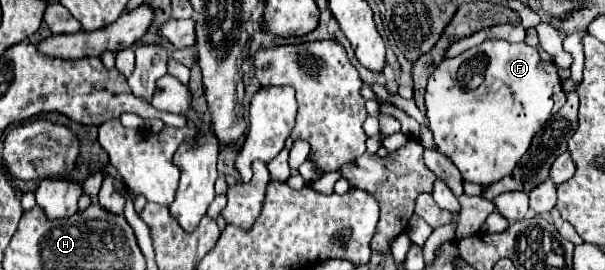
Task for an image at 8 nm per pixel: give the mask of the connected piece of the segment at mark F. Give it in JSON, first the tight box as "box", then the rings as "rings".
{"box":[425,39,565,185],"rings":[[[487,39],[483,41],[481,45],[453,57],[453,59],[445,59],[435,71],[433,75],[429,77],[429,83],[427,83],[427,91],[425,91],[425,109],[427,109],[427,117],[429,117],[429,123],[431,123],[431,131],[435,135],[435,143],[437,143],[437,151],[439,153],[445,153],[453,165],[461,171],[463,179],[465,181],[471,181],[471,183],[479,183],[479,185],[491,185],[495,181],[501,181],[501,177],[509,175],[517,161],[525,155],[525,151],[529,149],[531,145],[531,139],[533,135],[545,125],[545,121],[549,117],[553,117],[561,107],[565,105],[565,91],[561,87],[561,81],[559,81],[559,75],[557,75],[557,69],[553,63],[545,63],[541,61],[539,57],[539,51],[535,47],[529,47],[527,43],[509,43],[509,41],[501,41],[501,39]]]}

